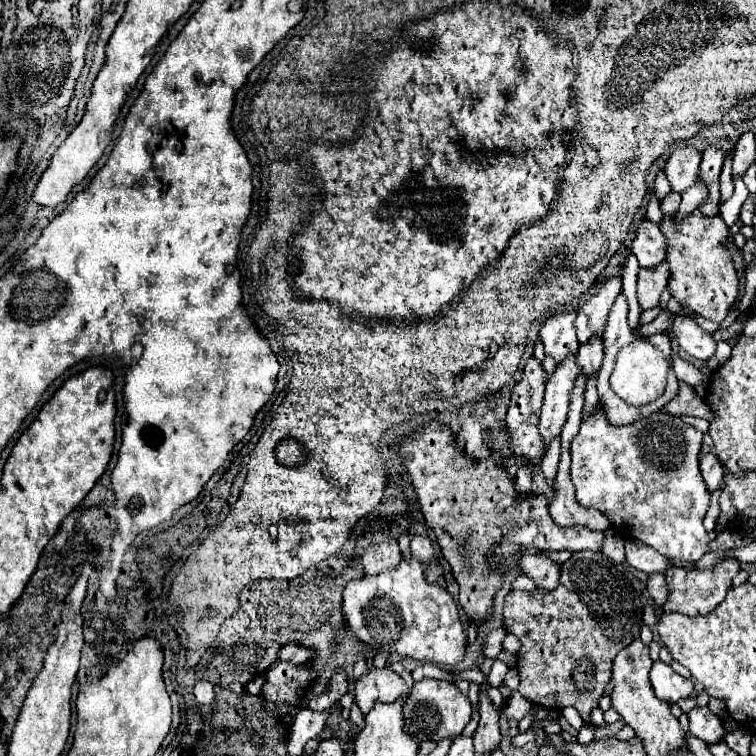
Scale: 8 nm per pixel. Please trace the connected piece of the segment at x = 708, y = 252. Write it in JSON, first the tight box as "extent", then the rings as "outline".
{"extent":[660,211,738,321],"outline":[[[692,211],[680,225],[674,225],[674,217],[664,217],[660,225],[668,241],[668,291],[688,311],[716,321],[728,315],[730,303],[738,297],[738,275],[732,265],[732,255],[723,246],[728,227],[719,215],[704,217],[700,211]]]}

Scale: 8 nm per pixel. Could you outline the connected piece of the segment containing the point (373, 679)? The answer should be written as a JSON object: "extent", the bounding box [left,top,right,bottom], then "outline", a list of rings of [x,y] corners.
{"extent":[354,665,408,715],"outline":[[[388,665],[382,669],[370,669],[362,679],[354,683],[354,703],[366,715],[380,697],[380,703],[394,703],[408,695],[408,687],[400,675]]]}

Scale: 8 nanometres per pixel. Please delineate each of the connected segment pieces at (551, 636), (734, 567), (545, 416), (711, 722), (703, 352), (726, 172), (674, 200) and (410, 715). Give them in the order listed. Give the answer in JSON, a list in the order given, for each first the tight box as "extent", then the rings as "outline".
[{"extent":[504,553,644,725],"outline":[[[572,553],[572,557],[560,565],[560,585],[554,591],[511,591],[504,603],[504,629],[522,641],[516,655],[520,695],[546,709],[560,711],[564,707],[574,707],[588,725],[590,711],[598,707],[598,699],[604,695],[612,677],[614,657],[640,637],[642,627],[644,599],[634,591],[630,579],[620,569],[612,563],[610,569],[604,567],[606,557],[602,553]]]},{"extent":[662,559,740,615],"outline":[[[724,559],[718,565],[710,569],[700,569],[700,571],[688,571],[684,567],[670,567],[666,573],[668,581],[668,601],[662,607],[664,611],[674,611],[674,613],[684,613],[684,615],[706,615],[714,611],[726,597],[728,589],[732,587],[734,575],[740,571],[738,561],[734,559]]]},{"extent":[538,359,578,447],"outline":[[[566,359],[566,363],[562,363],[562,367],[556,367],[554,375],[546,383],[542,413],[540,413],[540,421],[538,421],[538,429],[540,429],[540,435],[546,443],[546,447],[550,445],[552,439],[560,437],[560,433],[562,433],[562,427],[568,419],[570,395],[572,395],[576,377],[578,377],[576,359]]]},{"extent":[688,707,724,745],"outline":[[[708,707],[692,709],[688,713],[688,721],[690,721],[688,733],[692,737],[698,737],[706,745],[714,745],[714,743],[720,743],[722,741],[722,737],[724,737],[722,721]]]},{"extent":[668,315,716,361],"outline":[[[672,315],[672,317],[674,317],[674,325],[672,325],[672,333],[668,333],[668,335],[676,337],[678,345],[690,357],[706,361],[716,353],[716,341],[712,339],[712,335],[708,331],[700,329],[686,315]]]},{"extent":[720,150,734,201],"outline":[[[734,150],[726,155],[726,161],[724,161],[724,169],[722,169],[722,175],[720,175],[720,201],[728,201],[734,193],[734,181],[732,181],[732,173],[730,173],[730,163],[732,163],[732,157],[734,156]]]},{"extent":[662,193,680,215],"outline":[[[670,193],[670,195],[662,201],[662,213],[664,213],[664,215],[674,215],[674,213],[678,211],[678,205],[680,205],[680,195]]]},{"extent":[404,679,472,741],"outline":[[[422,679],[412,685],[410,695],[404,699],[404,731],[412,737],[432,737],[434,741],[442,739],[456,739],[462,735],[464,727],[472,719],[472,705],[464,693],[452,681],[438,681],[438,679]]]}]

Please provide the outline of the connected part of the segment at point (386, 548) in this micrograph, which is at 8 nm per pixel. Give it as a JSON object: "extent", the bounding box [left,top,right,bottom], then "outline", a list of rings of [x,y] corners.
{"extent":[362,541,400,575],"outline":[[[384,541],[378,545],[368,547],[368,551],[362,555],[362,565],[366,575],[378,575],[388,569],[396,569],[400,563],[400,547],[398,541]]]}

